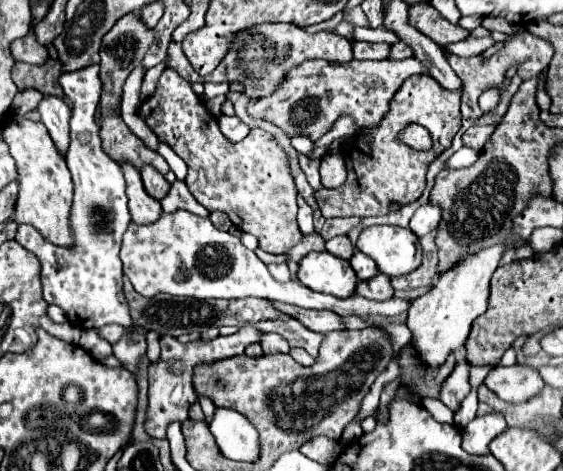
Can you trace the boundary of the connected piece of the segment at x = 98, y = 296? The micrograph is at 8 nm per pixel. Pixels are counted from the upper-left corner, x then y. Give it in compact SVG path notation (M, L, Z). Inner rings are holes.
M88 66L88 68L82 68L78 72L62 74L58 78L58 84L62 86L64 94L74 102L72 118L70 118L70 130L72 130L70 132L70 138L72 138L72 142L70 142L70 150L68 150L66 162L68 162L68 168L70 168L72 180L74 180L74 204L72 204L72 218L70 218L70 222L72 222L76 246L74 246L74 250L56 246L56 244L45 241L39 235L38 230L34 230L30 226L20 226L18 228L16 242L20 246L24 246L26 250L34 252L36 258L40 260L40 264L42 264L44 300L48 304L60 306L68 314L68 318L70 318L70 322L74 326L78 326L78 328L100 328L104 324L120 324L120 326L124 326L128 330L128 334L114 344L114 356L138 380L138 362L146 354L146 340L144 340L142 334L136 332L136 324L130 318L128 300L124 298L124 290L122 290L122 262L120 262L120 256L118 256L120 244L122 244L122 234L126 232L126 226L130 224L130 212L128 212L128 198L126 198L126 192L124 192L126 182L124 182L122 170L102 150L102 140L98 136L98 126L94 122L94 110L96 110L98 98L102 94L102 82L98 78L98 66Z

